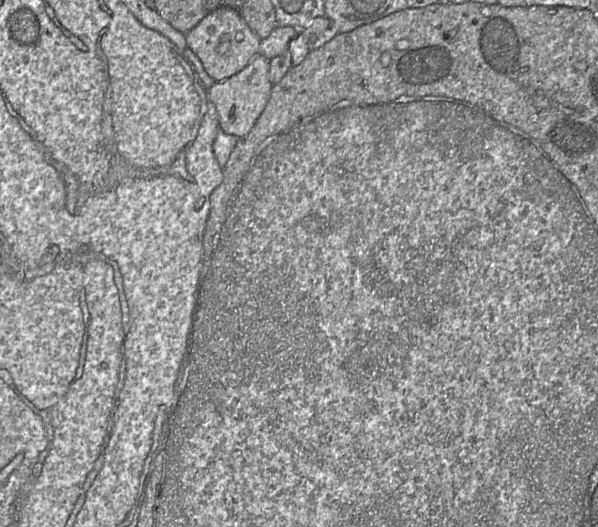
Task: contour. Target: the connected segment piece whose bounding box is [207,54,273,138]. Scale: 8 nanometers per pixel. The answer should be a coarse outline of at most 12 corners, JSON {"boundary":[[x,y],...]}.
{"boundary":[[253,57],[207,94],[219,128],[247,135],[266,107],[269,60]]}

